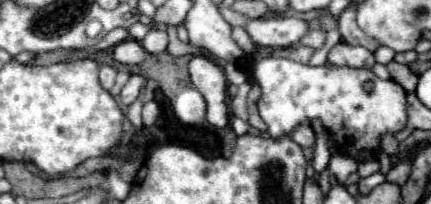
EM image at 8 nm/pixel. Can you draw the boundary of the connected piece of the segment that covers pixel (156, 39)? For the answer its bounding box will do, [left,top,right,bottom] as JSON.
[141,28,167,54]

